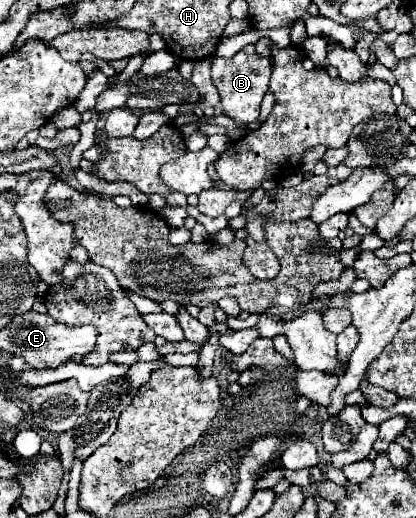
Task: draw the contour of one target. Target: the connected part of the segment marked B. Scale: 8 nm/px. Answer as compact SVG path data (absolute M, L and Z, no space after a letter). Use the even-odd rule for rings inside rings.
M247 45L239 53L235 53L231 59L213 57L211 71L213 71L213 85L219 89L225 115L237 121L239 125L249 125L257 121L259 105L263 101L263 95L267 93L267 85L271 77L271 59L259 57L255 53L255 45Z

